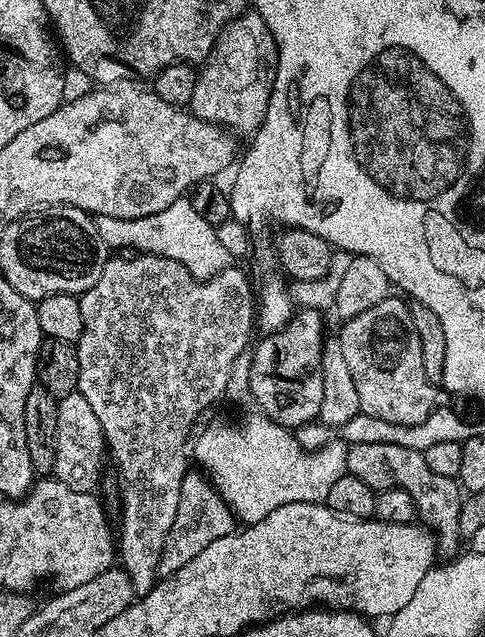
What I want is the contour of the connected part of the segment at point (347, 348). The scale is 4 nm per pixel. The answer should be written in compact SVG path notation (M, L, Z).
M395 294L387 296L377 302L377 306L365 310L365 314L342 321L343 329L337 332L337 338L341 342L341 355L349 366L349 374L357 389L360 413L369 420L380 420L397 426L417 426L425 422L425 418L429 418L429 414L437 407L437 385L429 382L429 374L425 374L425 361L421 356L423 343L413 322L411 304L406 299L403 301L398 298L403 299Z

